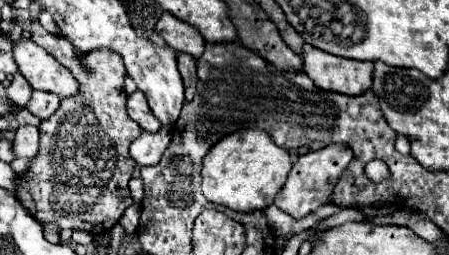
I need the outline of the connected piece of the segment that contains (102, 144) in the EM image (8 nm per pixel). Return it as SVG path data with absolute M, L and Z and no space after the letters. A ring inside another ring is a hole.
M31 19L29 31L31 39L39 47L51 53L63 67L67 67L73 73L73 77L79 81L79 93L71 99L63 99L61 107L53 113L53 119L49 119L53 121L53 135L41 133L39 155L31 161L27 173L19 177L17 199L43 225L57 223L61 229L81 229L93 235L107 233L119 223L125 209L133 203L127 187L135 169L135 161L129 157L129 145L141 135L141 127L135 121L131 121L131 117L125 113L127 93L123 59L119 53L111 49L95 49L85 57L87 69L83 69L81 61L75 57L75 49L63 37L47 33L35 19Z

